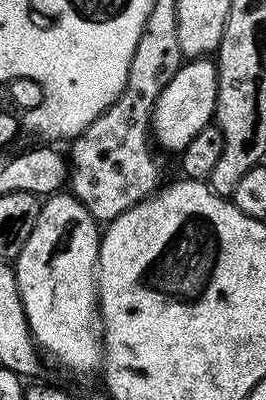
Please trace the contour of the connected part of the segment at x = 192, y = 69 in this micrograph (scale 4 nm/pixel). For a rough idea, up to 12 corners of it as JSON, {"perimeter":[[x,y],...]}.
{"perimeter":[[184,62],[151,114],[154,142],[182,153],[212,126],[219,68]]}

